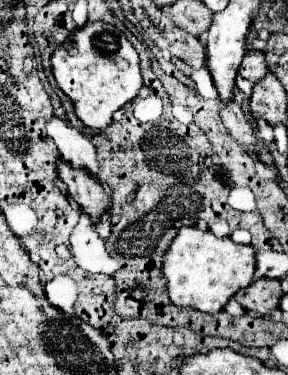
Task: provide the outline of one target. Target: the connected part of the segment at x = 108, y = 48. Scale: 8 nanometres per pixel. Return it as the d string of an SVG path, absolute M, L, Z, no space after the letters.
M89 22L75 30L69 42L63 42L63 46L53 52L51 70L63 94L67 94L73 102L77 118L95 130L107 128L113 114L123 104L131 102L143 86L135 48L121 30L105 22Z

